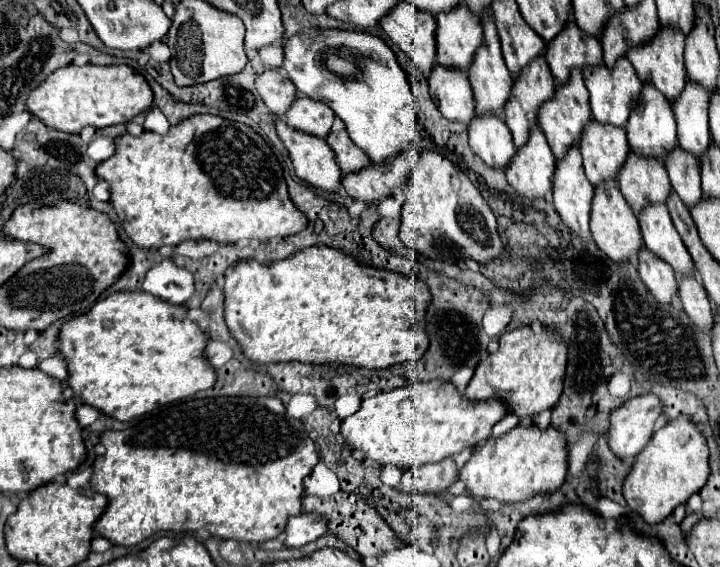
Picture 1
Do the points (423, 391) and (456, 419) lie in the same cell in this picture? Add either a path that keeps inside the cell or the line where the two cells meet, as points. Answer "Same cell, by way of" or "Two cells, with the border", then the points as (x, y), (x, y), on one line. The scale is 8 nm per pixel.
Same cell, by way of (435, 414)

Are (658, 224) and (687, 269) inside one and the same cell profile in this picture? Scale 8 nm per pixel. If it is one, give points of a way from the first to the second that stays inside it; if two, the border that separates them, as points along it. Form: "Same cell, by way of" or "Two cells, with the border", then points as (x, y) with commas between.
Same cell, by way of (677, 243)

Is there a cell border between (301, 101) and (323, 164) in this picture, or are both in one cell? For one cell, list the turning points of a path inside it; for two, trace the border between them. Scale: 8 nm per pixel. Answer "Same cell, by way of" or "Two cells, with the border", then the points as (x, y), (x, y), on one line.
Two cells, with the border (284, 120), (290, 128), (293, 128), (293, 131), (303, 132), (305, 135), (316, 136), (317, 139), (326, 139)

